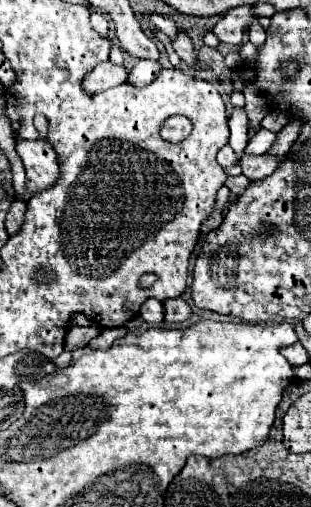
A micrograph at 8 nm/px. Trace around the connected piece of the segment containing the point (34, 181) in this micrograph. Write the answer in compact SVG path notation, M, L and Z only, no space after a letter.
M16 141L16 151L26 169L26 193L20 197L22 201L42 193L60 179L58 157L48 141Z

